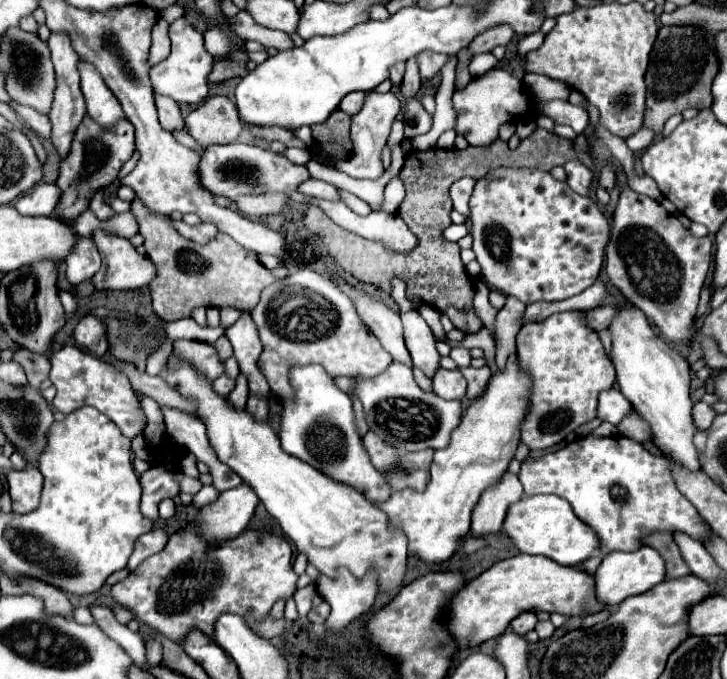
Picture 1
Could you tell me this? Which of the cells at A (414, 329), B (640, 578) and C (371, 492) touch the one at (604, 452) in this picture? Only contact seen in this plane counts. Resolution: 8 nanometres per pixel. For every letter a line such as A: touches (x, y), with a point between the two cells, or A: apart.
A: apart
B: touches (623, 550)
C: apart

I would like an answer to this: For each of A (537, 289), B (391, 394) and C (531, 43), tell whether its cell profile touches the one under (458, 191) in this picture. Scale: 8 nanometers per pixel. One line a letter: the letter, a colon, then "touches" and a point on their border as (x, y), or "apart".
A: touches (469, 199)
B: apart
C: apart

